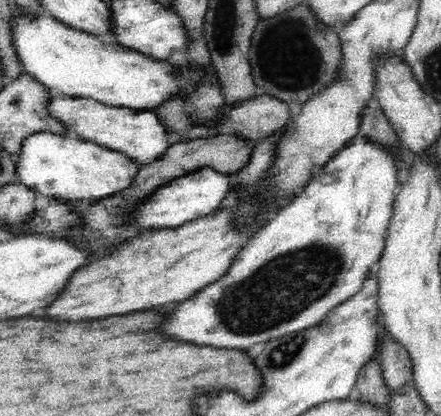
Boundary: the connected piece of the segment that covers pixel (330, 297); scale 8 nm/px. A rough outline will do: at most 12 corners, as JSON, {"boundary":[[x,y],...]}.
{"boundary":[[355,135],[163,332],[326,322],[384,249],[397,157]]}

